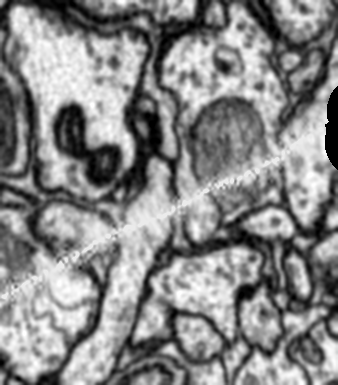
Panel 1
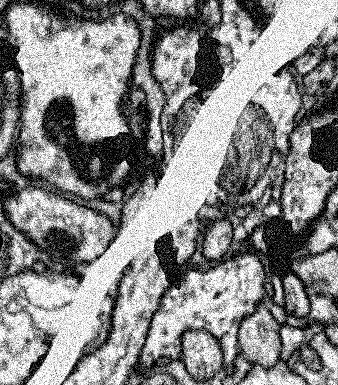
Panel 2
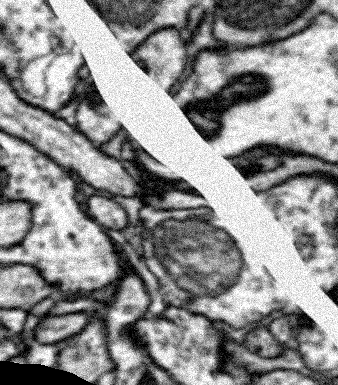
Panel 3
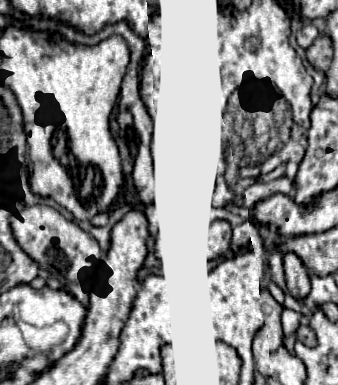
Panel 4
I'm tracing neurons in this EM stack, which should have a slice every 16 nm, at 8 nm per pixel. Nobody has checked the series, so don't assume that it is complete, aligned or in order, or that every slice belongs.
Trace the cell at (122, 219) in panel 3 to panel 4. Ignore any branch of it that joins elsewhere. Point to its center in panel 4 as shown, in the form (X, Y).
(215, 240)

